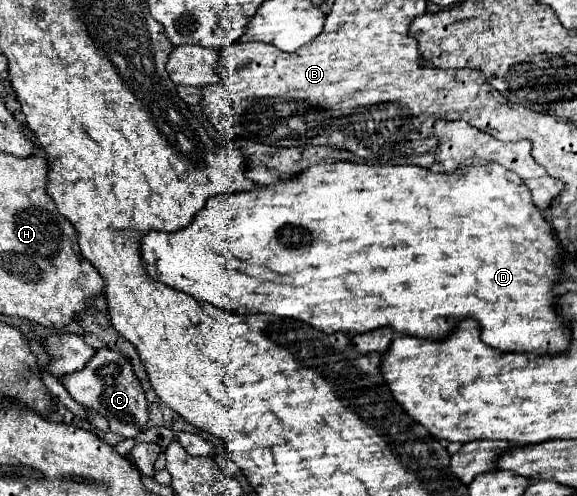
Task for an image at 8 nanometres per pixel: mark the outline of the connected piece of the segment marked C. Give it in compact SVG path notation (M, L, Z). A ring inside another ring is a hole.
M106 347L96 349L92 361L88 361L84 369L62 377L62 385L78 403L106 417L110 423L110 431L114 431L124 439L136 437L136 433L148 421L148 405L146 405L146 397L140 387L140 381L136 379L130 361L114 349L106 349Z

